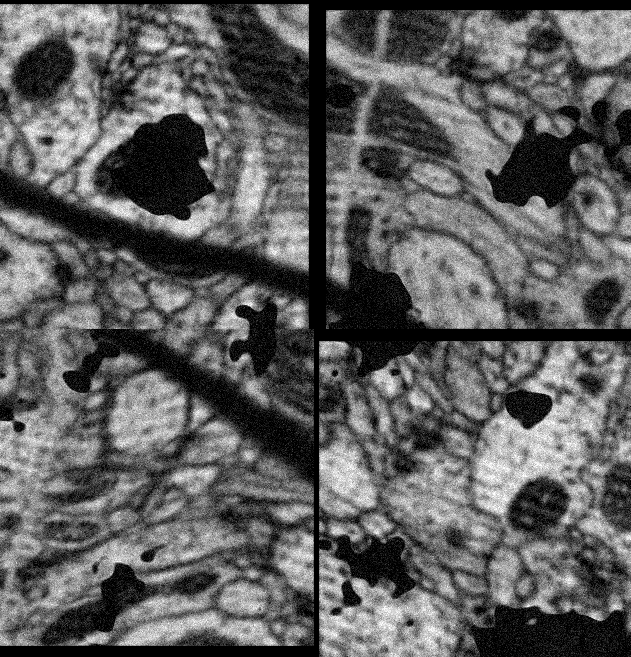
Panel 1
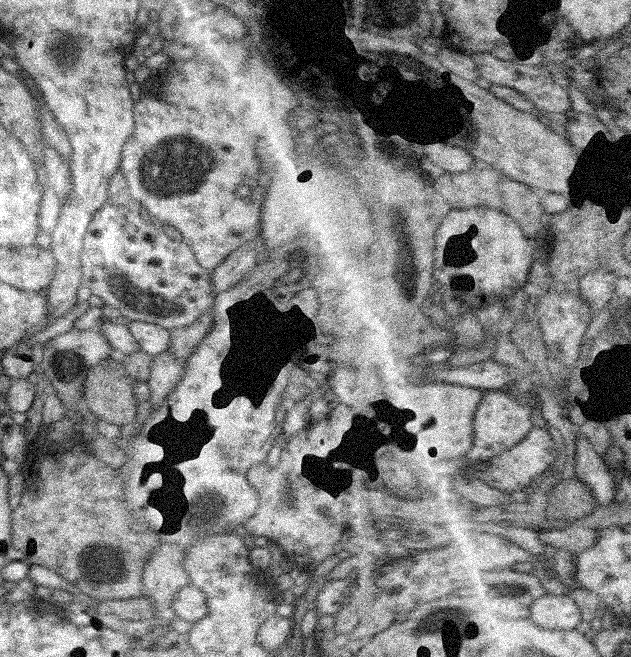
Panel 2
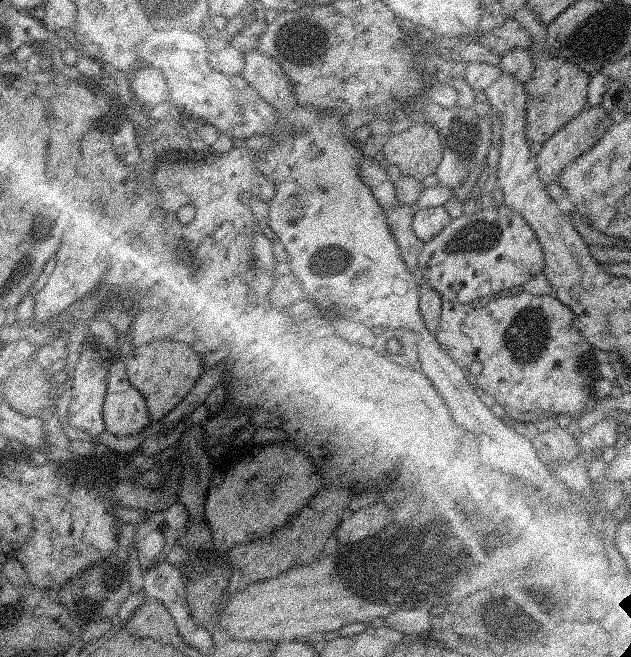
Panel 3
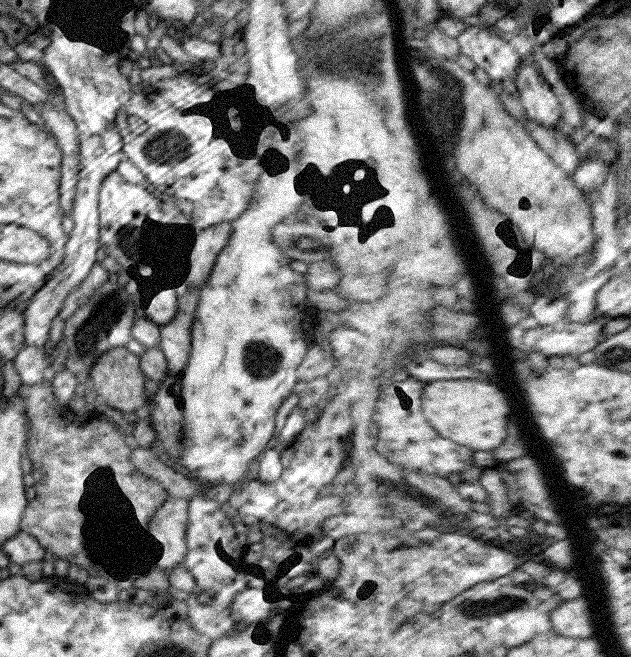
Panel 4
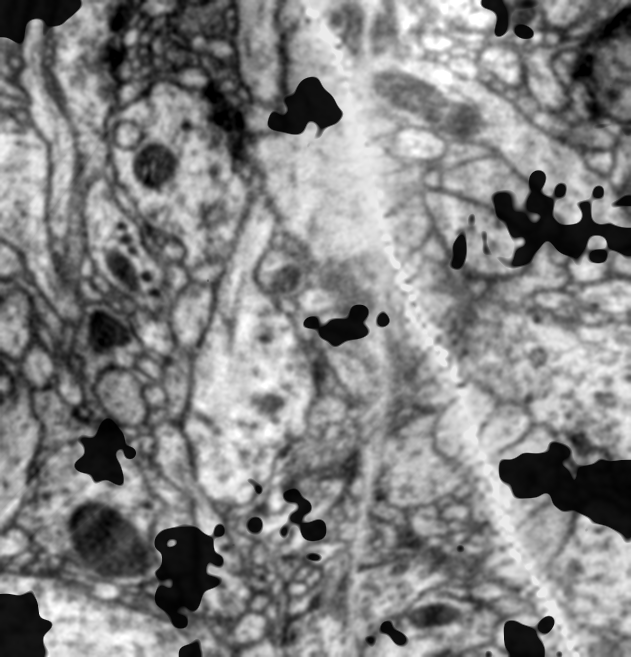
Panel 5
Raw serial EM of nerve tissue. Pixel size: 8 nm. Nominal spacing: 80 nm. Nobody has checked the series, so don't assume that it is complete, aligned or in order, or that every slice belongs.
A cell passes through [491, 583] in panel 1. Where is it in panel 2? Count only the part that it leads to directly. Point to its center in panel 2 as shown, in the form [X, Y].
[164, 574]

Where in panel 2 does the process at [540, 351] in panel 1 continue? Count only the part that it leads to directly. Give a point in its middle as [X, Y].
[166, 370]

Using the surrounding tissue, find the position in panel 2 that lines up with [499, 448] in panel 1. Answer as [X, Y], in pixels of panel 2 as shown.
[153, 454]

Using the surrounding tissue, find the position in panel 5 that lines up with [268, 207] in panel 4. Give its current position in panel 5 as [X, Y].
[249, 249]

